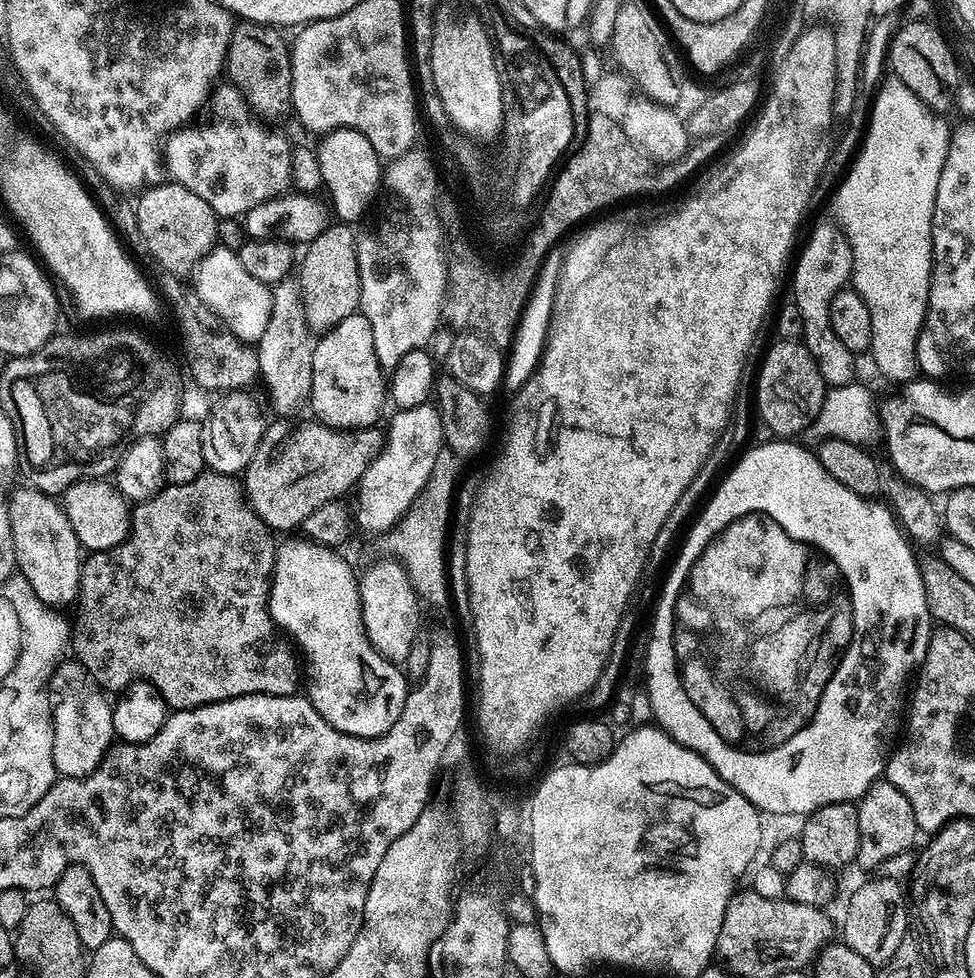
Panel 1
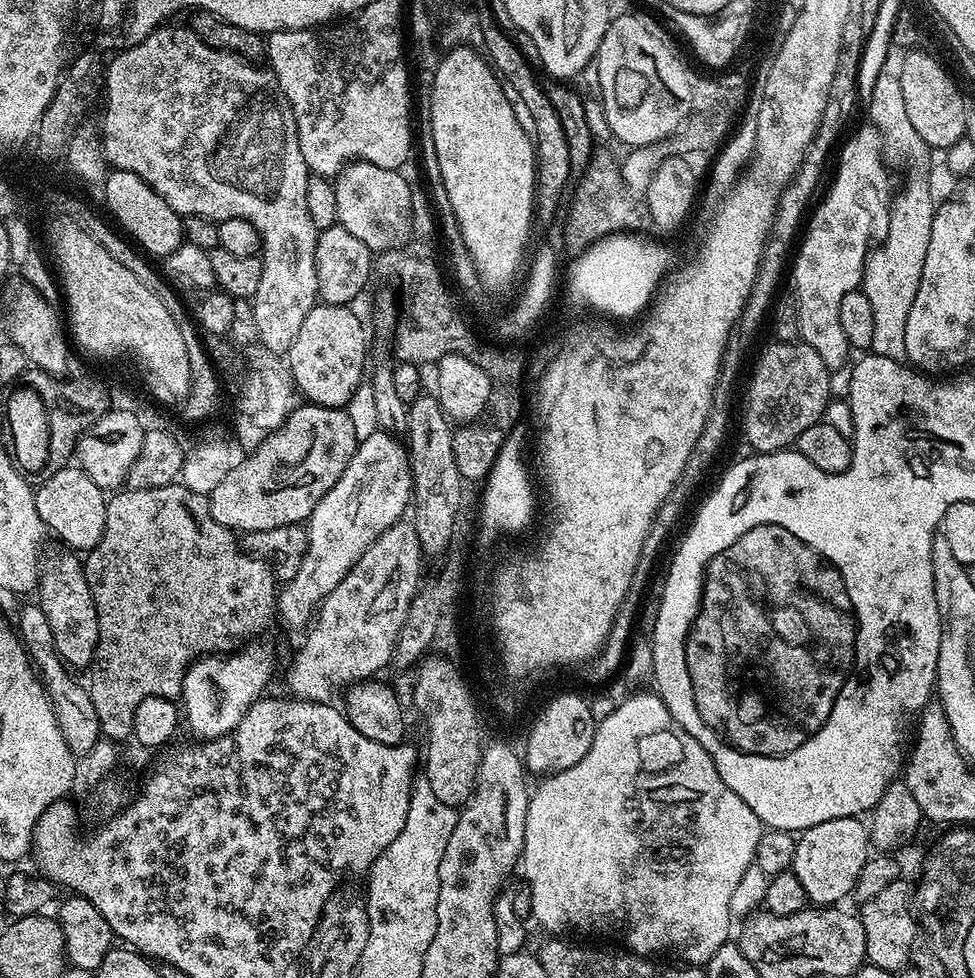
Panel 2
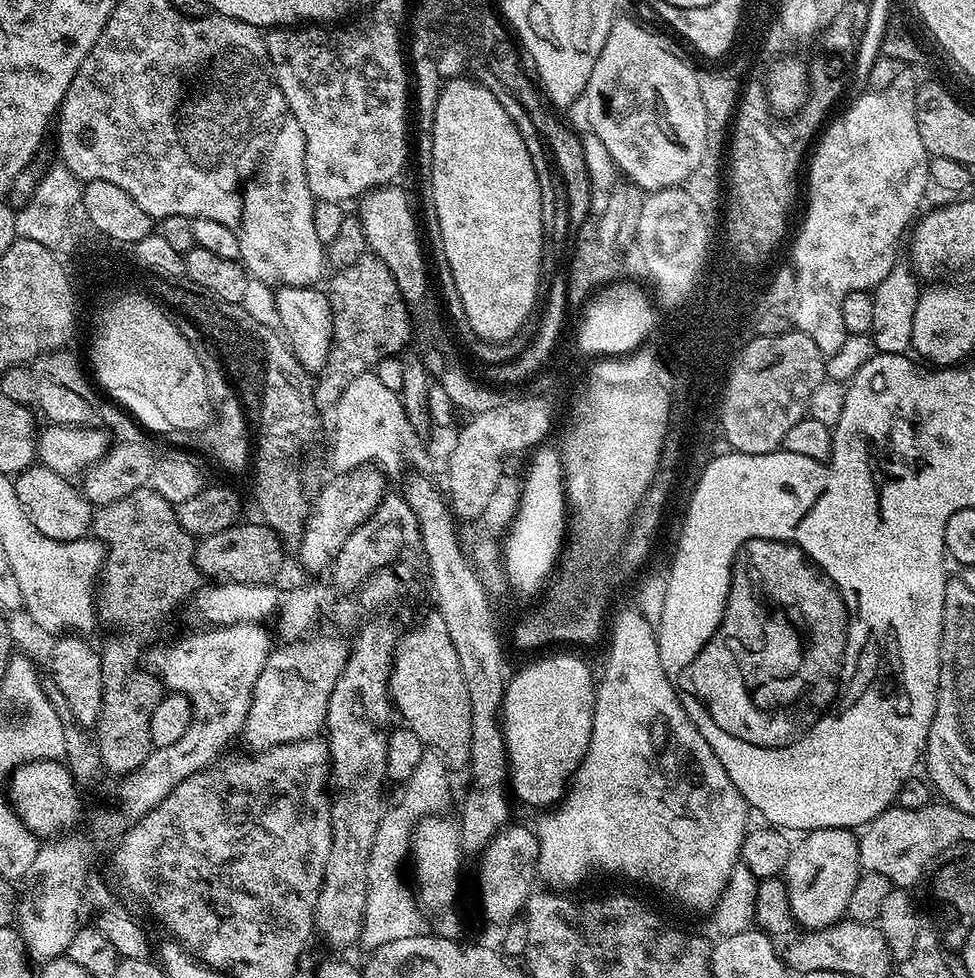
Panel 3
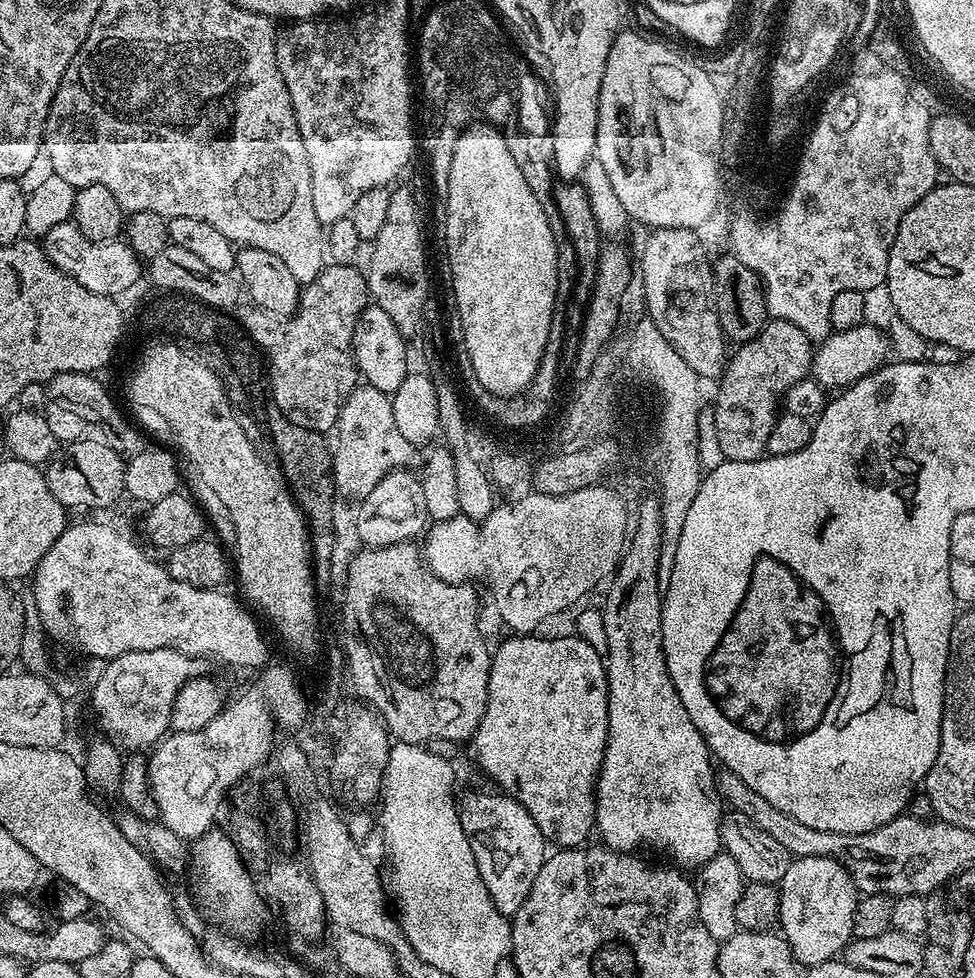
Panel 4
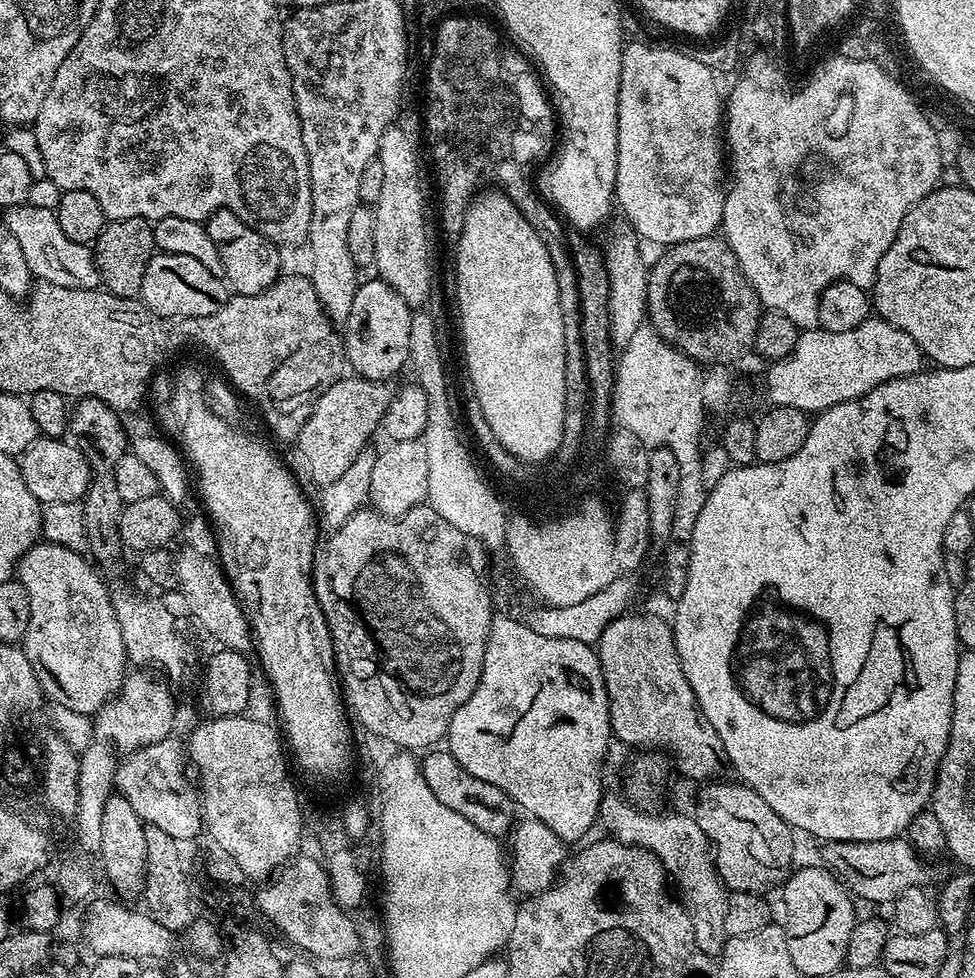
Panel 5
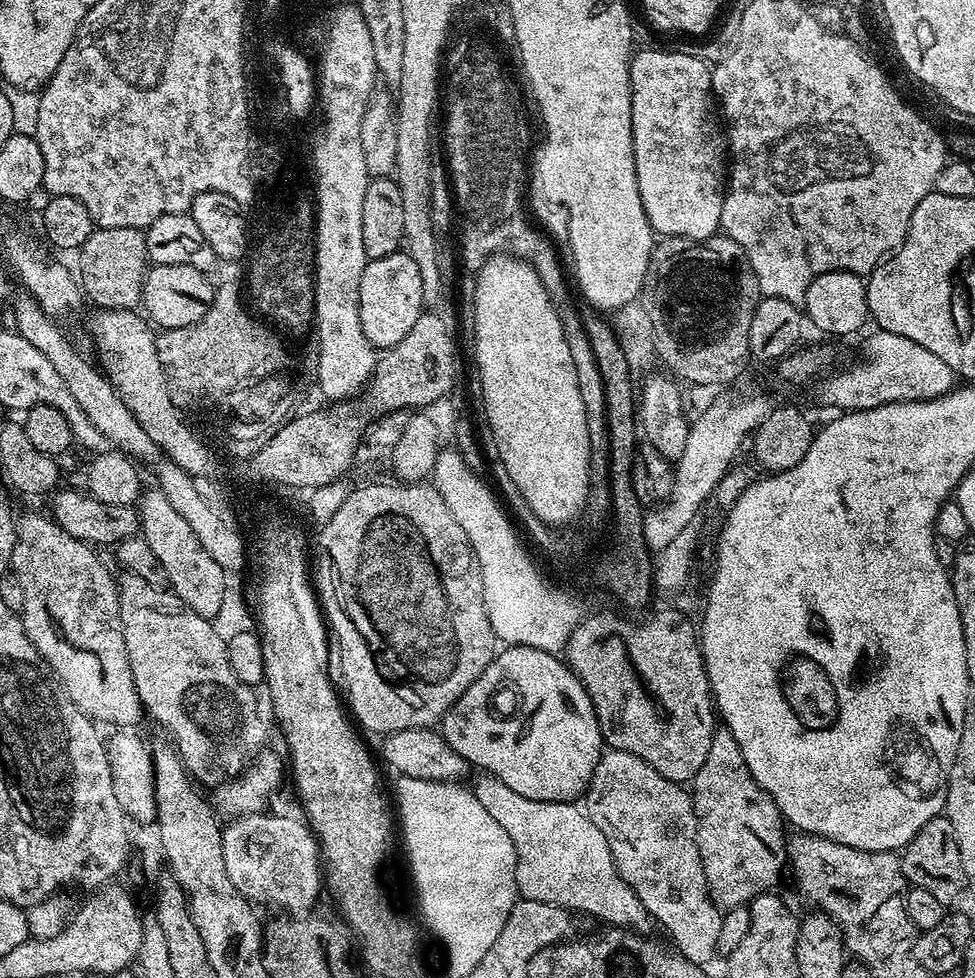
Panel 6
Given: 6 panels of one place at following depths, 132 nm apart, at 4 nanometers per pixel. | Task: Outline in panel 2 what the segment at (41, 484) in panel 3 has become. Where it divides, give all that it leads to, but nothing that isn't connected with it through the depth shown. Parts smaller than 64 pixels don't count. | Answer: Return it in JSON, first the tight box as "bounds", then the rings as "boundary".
{"bounds":[35,466,106,554],"boundary":[[[69,466],[58,470],[52,476],[43,477],[41,488],[35,489],[36,509],[42,518],[45,529],[61,540],[61,545],[87,554],[91,552],[104,533],[106,526],[105,489],[98,487],[94,478],[90,478],[78,466]]]}

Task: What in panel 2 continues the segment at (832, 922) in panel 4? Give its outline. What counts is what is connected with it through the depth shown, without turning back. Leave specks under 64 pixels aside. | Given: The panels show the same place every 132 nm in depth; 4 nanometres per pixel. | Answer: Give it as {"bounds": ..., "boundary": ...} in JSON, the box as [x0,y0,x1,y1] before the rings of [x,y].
{"bounds":[791,817,870,906],"boundary":[[[861,817],[830,818],[830,822],[818,822],[818,826],[810,826],[796,836],[796,849],[791,872],[802,882],[807,899],[816,906],[836,906],[847,896],[851,897],[856,890],[858,873],[866,866],[870,855],[870,828]]]}

